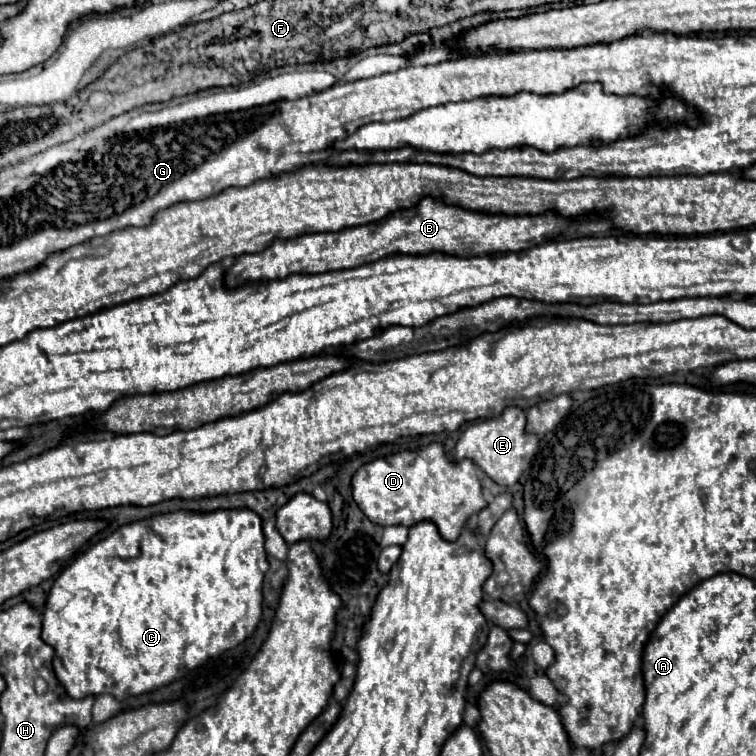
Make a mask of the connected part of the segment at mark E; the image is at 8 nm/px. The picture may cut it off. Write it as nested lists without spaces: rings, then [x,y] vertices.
[[[505,408],[503,414],[497,418],[471,424],[461,440],[457,442],[457,448],[453,452],[453,462],[461,462],[463,458],[473,460],[491,480],[495,480],[499,486],[511,488],[521,475],[530,468],[533,458],[538,452],[539,441],[537,436],[525,432],[525,410],[521,408]]]

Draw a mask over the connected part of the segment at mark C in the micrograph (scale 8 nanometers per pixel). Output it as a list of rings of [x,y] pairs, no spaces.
[[[217,510],[211,514],[193,514],[193,512],[171,512],[163,516],[155,516],[149,520],[133,522],[115,530],[111,536],[99,540],[97,544],[89,546],[83,554],[79,554],[55,580],[45,610],[43,610],[43,634],[41,638],[55,650],[53,656],[53,670],[57,680],[63,684],[71,698],[87,698],[87,696],[101,696],[113,694],[119,702],[131,694],[145,694],[157,688],[163,688],[187,672],[195,670],[197,666],[205,664],[209,658],[221,656],[223,652],[239,646],[249,634],[249,626],[261,620],[261,604],[263,604],[263,578],[269,568],[267,554],[263,548],[265,536],[261,528],[261,518],[251,510]]]

